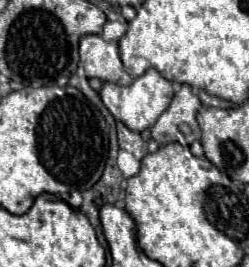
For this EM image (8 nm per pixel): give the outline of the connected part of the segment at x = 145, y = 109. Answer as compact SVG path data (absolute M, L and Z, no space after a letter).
M149 69L145 75L137 77L127 87L117 85L117 83L103 83L103 89L101 89L101 99L103 99L105 107L111 111L111 115L117 121L123 121L131 131L137 131L137 133L141 133L143 129L149 129L159 119L159 115L171 103L171 97L173 97L171 81L167 81L155 69Z

